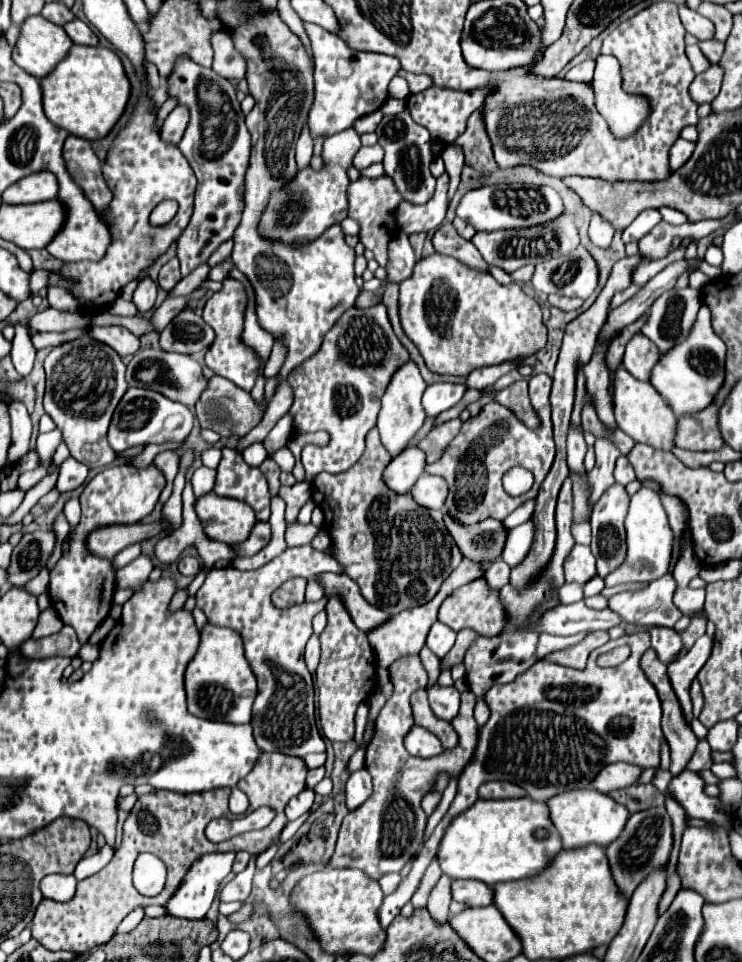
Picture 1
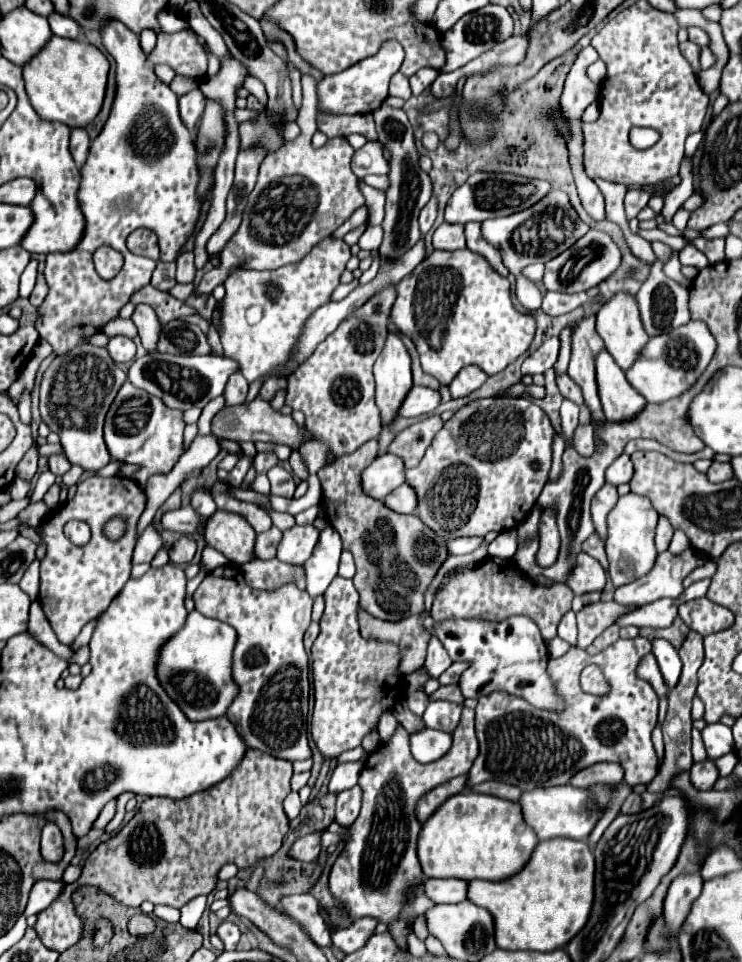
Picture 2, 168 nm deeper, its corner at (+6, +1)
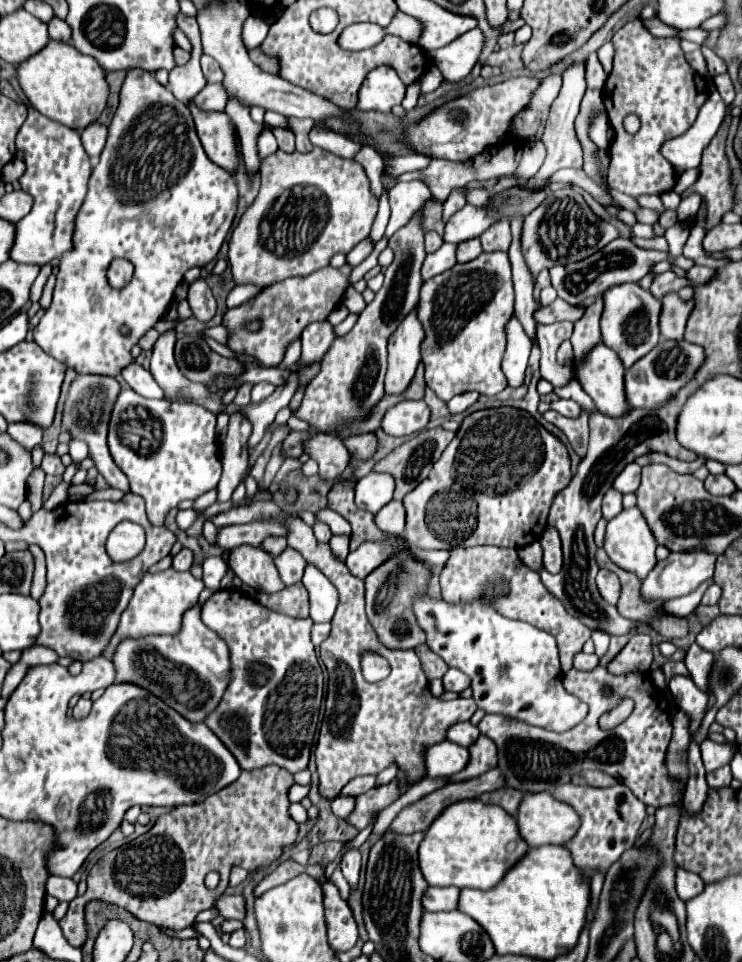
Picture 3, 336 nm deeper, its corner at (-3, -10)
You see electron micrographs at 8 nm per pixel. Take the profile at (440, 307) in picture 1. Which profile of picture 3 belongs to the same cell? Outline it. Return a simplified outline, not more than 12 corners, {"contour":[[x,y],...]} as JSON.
{"contour":[[508,255],[422,283],[426,385],[444,401],[508,381]]}

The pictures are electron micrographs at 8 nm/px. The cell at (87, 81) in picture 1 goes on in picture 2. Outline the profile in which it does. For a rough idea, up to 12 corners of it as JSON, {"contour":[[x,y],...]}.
{"contour":[[51,36],[27,64],[31,106],[87,126],[109,62],[89,42]]}

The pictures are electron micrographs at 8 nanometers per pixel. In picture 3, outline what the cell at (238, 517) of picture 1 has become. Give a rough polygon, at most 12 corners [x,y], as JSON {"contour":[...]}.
{"contour":[[234,547],[228,563],[256,591],[284,589],[262,547]]}

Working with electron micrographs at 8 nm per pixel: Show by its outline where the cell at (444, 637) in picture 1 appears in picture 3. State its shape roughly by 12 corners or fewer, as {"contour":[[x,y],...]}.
{"contour":[[450,667],[442,677],[446,691],[460,693],[470,685],[468,675]]}

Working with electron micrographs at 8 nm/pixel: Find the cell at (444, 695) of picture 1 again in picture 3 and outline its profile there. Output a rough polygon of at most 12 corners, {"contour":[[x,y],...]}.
{"contour":[[470,721],[454,723],[446,739],[470,747],[480,731]]}

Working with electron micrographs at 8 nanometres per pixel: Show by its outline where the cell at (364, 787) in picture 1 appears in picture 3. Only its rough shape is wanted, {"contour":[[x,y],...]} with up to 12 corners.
{"contour":[[346,849],[340,869],[356,887],[360,873],[360,849]]}

